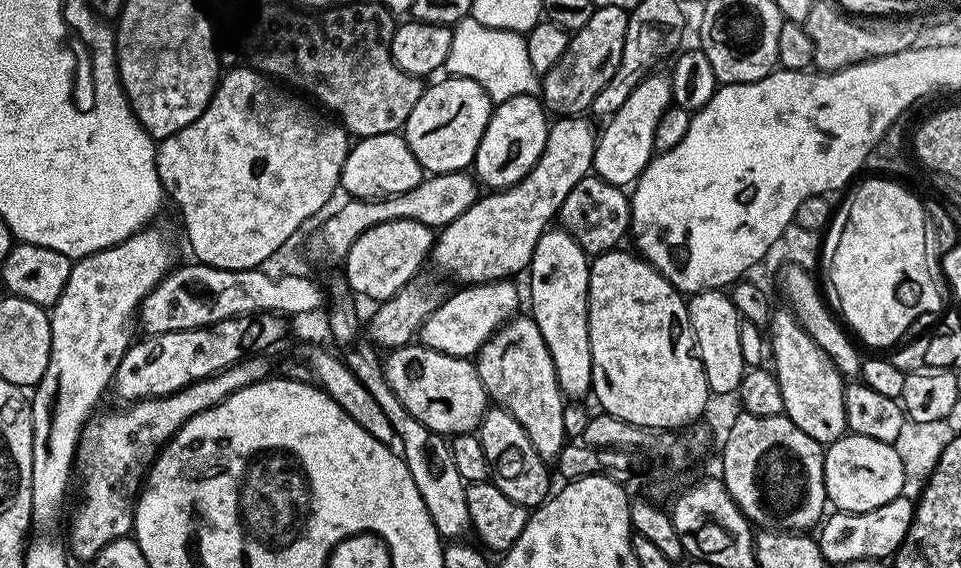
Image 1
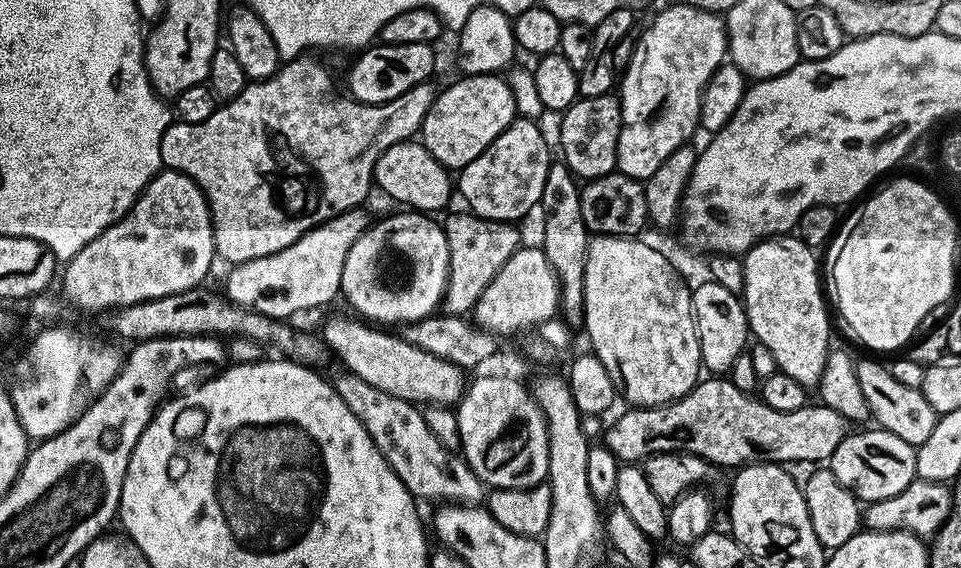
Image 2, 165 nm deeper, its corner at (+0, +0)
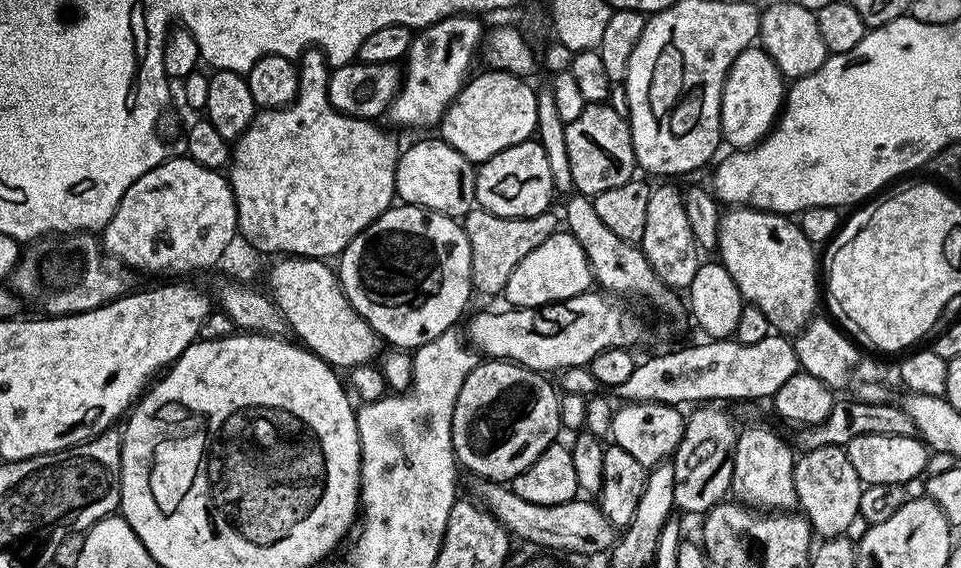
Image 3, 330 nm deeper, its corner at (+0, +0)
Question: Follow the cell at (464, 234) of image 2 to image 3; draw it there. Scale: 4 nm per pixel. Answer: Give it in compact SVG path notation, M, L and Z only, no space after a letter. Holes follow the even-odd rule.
M477 206L462 217L464 233L470 242L472 287L479 295L481 292L484 296L499 297L503 293L506 282L510 282L510 274L514 274L514 266L557 232L558 216L554 212L549 210L537 216L499 216Z

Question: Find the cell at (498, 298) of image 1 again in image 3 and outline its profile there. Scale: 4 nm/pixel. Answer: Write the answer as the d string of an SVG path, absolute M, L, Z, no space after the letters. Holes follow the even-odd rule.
M557 230L550 238L546 238L546 242L542 242L542 246L538 246L538 250L530 250L530 254L526 254L526 258L522 258L522 262L518 262L518 266L514 266L514 274L510 274L510 282L506 282L502 296L503 299L509 300L507 303L513 308L540 310L545 306L569 300L589 291L593 284L592 267L582 246L578 246L578 238L574 238L566 230Z

